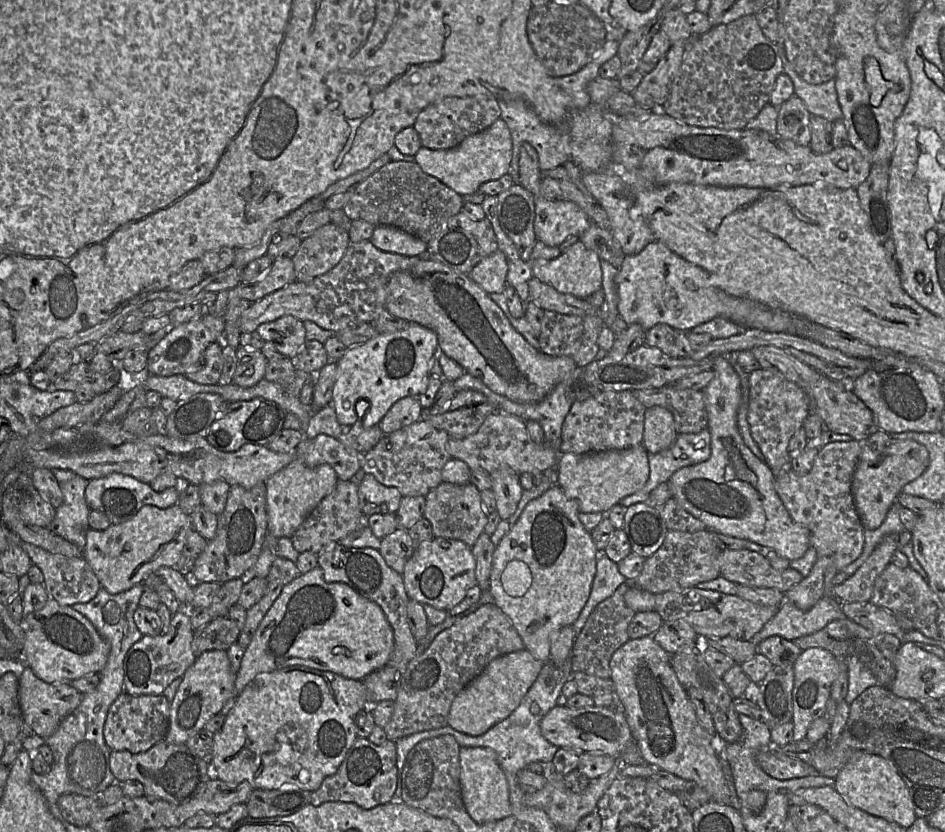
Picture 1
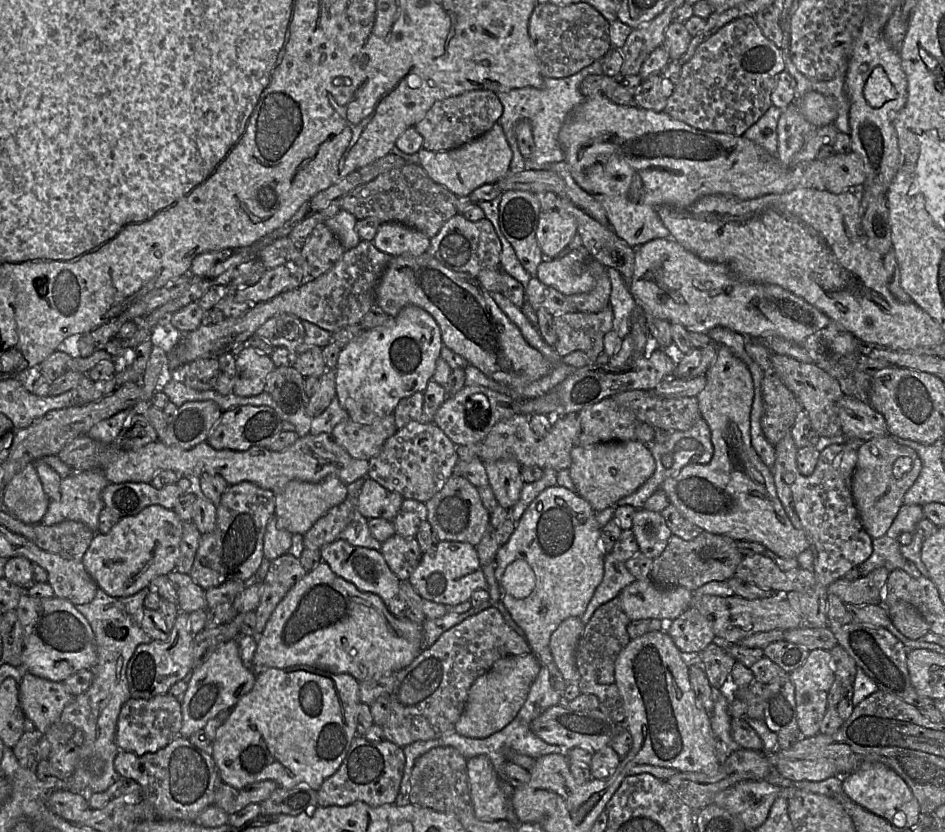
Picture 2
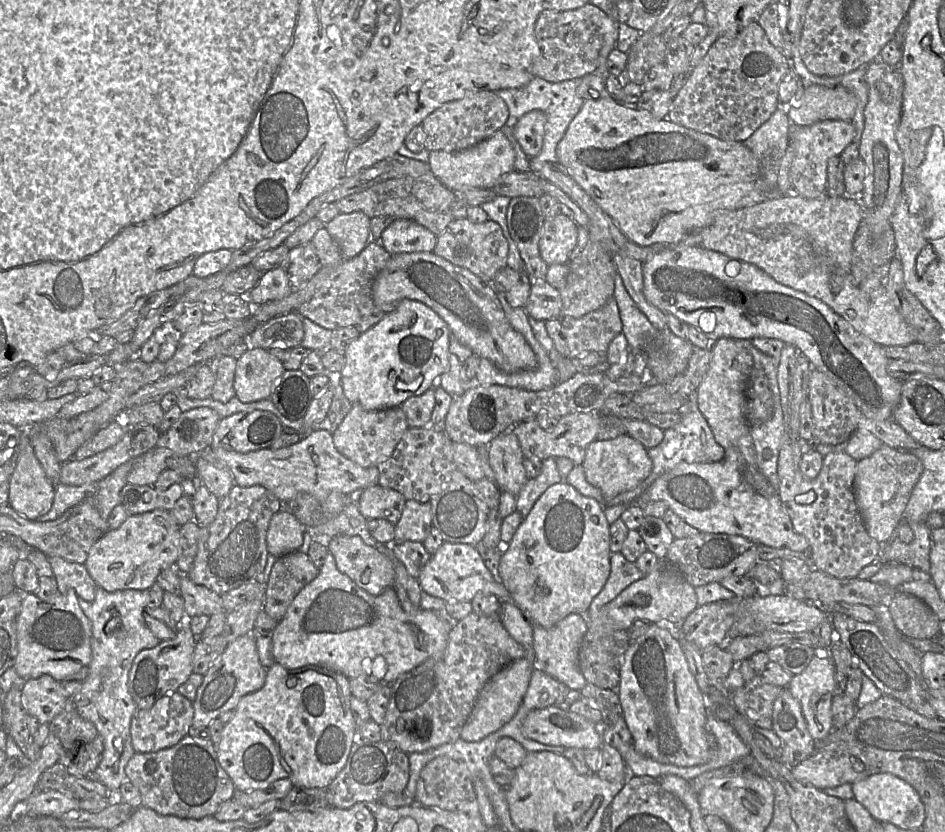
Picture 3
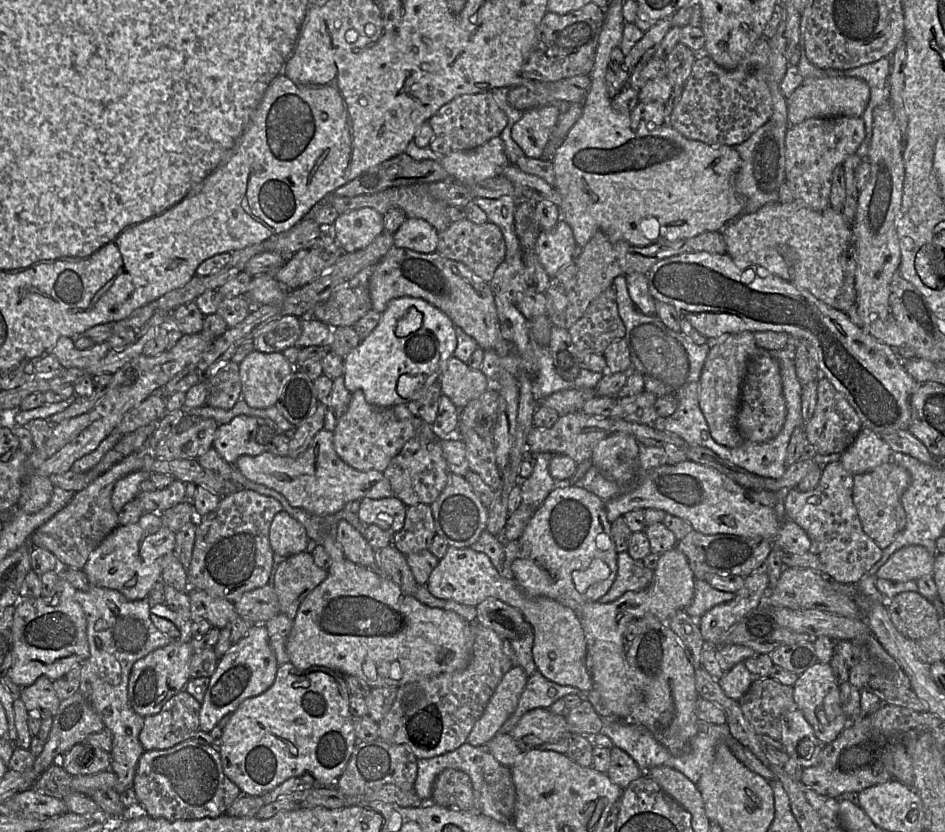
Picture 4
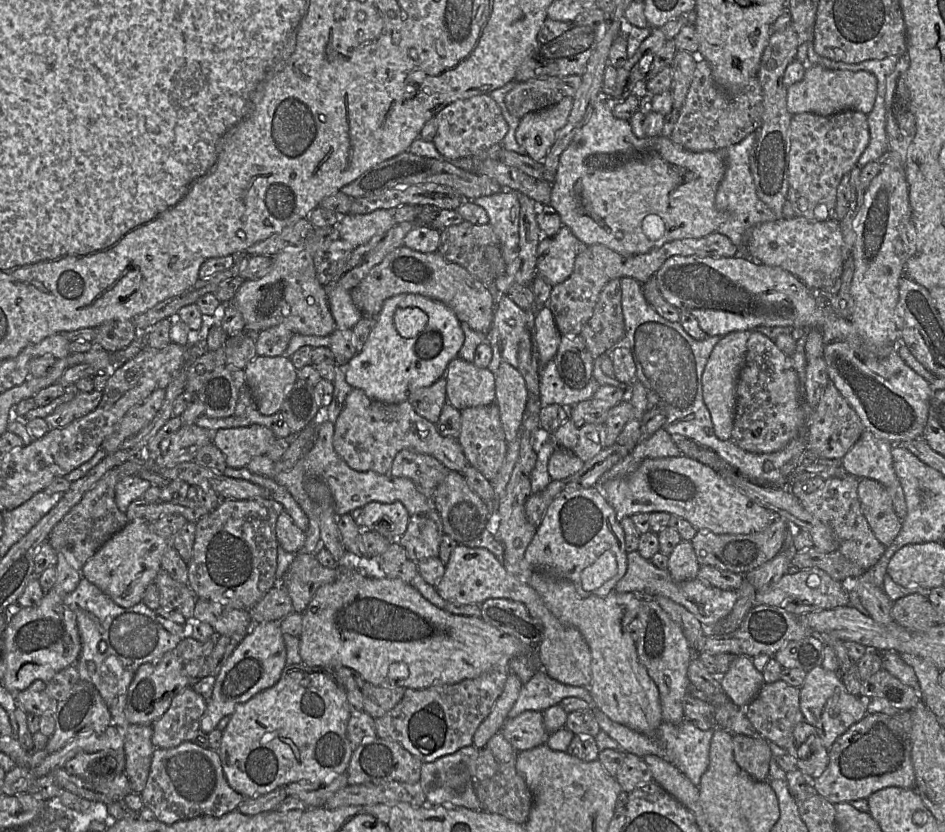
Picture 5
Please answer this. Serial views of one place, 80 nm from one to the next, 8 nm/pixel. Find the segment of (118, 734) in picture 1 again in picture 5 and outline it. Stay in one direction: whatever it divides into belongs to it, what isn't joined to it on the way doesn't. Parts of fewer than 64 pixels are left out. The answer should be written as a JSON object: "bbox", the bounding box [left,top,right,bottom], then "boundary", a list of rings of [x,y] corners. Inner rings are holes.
{"bbox":[152,687,207,748],"boundary":[[[186,687],[172,700],[166,712],[152,723],[152,744],[173,748],[197,736],[207,701],[192,687]]]}

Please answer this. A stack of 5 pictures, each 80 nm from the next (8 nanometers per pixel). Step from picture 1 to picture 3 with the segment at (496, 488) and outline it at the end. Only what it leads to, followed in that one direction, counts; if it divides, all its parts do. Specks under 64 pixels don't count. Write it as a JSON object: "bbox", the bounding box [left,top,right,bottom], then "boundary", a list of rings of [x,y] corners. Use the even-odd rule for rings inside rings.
{"bbox":[487,429,528,496],"boundary":[[[512,429],[496,436],[487,451],[495,484],[501,492],[517,496],[528,478],[523,467],[524,455]]]}

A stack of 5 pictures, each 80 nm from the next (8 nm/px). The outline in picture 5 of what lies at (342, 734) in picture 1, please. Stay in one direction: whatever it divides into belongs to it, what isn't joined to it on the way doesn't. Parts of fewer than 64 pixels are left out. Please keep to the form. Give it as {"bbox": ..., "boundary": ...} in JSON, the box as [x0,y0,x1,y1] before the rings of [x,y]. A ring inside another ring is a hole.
{"bbox":[218,664,354,798],"boundary":[[[286,664],[275,685],[236,705],[222,732],[218,753],[228,784],[245,798],[252,798],[293,782],[322,782],[346,773],[354,750],[347,737],[350,716],[347,690],[334,668]]]}

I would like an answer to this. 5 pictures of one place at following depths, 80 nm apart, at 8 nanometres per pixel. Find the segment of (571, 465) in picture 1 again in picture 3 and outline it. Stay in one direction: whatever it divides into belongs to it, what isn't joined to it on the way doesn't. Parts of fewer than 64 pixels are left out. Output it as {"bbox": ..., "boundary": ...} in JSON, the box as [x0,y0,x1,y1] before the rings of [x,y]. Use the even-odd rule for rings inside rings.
{"bbox":[582,434,653,501],"boundary":[[[627,434],[608,440],[596,440],[586,448],[582,463],[586,480],[598,488],[606,501],[637,487],[651,473],[653,462],[647,449]]]}

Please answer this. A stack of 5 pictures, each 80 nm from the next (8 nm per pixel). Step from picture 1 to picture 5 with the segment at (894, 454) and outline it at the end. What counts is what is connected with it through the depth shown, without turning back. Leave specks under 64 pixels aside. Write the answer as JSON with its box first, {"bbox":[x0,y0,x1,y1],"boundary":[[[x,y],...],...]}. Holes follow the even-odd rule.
{"bbox":[858,478,902,547],"boundary":[[[861,478],[858,482],[858,497],[873,534],[885,547],[890,546],[900,533],[902,521],[894,511],[887,489],[876,480]]]}

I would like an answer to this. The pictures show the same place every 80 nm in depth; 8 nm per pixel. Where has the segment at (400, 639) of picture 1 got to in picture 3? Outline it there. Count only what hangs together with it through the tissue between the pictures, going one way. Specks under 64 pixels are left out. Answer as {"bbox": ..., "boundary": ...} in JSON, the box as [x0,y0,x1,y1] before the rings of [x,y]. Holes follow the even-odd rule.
{"bbox":[327,534,395,595],"boundary":[[[340,534],[335,536],[327,547],[334,556],[339,571],[349,576],[366,592],[379,595],[387,588],[394,587],[395,571],[391,561],[383,551],[365,544],[361,537]],[[364,572],[370,572],[370,579],[366,583],[361,580]]]}

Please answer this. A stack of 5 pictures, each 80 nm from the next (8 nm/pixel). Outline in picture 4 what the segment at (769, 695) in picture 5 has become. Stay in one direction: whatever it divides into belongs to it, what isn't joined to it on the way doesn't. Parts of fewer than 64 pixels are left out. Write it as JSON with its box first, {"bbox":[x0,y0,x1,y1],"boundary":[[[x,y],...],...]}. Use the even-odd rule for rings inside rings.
{"bbox":[738,676,798,741],"boundary":[[[760,676],[755,677],[738,704],[759,736],[767,735],[778,741],[781,740],[781,717],[798,709],[793,687]]]}

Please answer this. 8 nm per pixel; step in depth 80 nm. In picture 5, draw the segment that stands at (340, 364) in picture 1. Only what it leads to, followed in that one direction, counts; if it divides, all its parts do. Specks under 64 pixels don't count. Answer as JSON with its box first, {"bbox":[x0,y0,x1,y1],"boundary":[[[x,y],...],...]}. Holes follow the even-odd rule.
{"bbox":[340,293,464,403],"boundary":[[[403,293],[403,294],[399,294],[391,298],[388,298],[387,300],[384,301],[381,311],[379,312],[377,316],[375,316],[374,327],[365,345],[363,346],[362,350],[357,352],[354,355],[354,357],[346,365],[340,365],[340,366],[345,366],[344,370],[345,370],[346,381],[352,388],[358,388],[358,389],[363,390],[364,393],[373,400],[378,400],[378,401],[385,402],[385,403],[401,403],[403,401],[408,400],[408,398],[413,392],[421,388],[429,387],[439,378],[444,376],[449,362],[452,359],[457,357],[458,352],[463,345],[463,342],[464,342],[464,333],[461,328],[461,322],[459,321],[455,313],[448,306],[446,306],[444,303],[440,301],[430,299],[420,294]],[[407,307],[417,307],[419,311],[426,313],[428,317],[428,321],[424,329],[413,338],[403,338],[402,336],[400,336],[394,325],[394,314],[396,310],[399,308],[407,308]]]}

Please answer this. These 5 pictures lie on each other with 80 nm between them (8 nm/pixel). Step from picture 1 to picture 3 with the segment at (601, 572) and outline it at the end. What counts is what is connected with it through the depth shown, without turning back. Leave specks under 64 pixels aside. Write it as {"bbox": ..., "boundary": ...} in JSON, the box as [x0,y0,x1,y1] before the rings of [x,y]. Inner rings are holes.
{"bbox":[588,553,645,614],"boundary":[[[622,553],[610,556],[610,574],[602,590],[591,602],[588,613],[597,614],[600,608],[613,601],[625,588],[645,575],[635,563],[629,562]]]}

